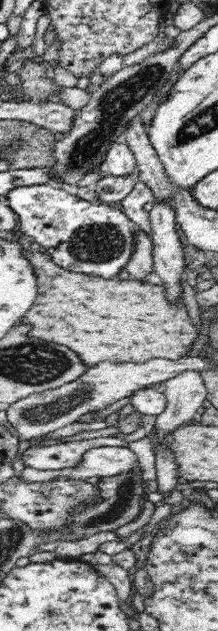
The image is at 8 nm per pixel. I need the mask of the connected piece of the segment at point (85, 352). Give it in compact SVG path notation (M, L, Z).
M22 252L38 276L38 298L22 318L22 324L32 324L32 336L72 348L86 366L106 360L136 364L150 358L178 360L190 354L199 332L184 302L168 302L162 286L79 274L57 266L47 253Z

